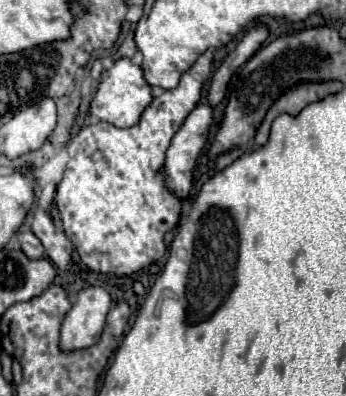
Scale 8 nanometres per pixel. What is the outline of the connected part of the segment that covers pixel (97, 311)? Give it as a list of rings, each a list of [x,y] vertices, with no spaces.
[[[100,286],[80,290],[76,302],[62,320],[60,350],[72,352],[94,346],[100,340],[110,304],[110,294]]]

